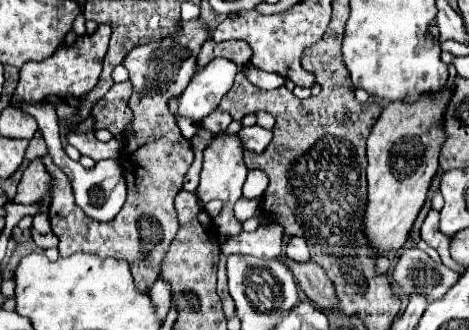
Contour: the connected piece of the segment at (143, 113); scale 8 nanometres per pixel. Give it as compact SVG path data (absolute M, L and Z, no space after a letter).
M201 18L179 22L177 34L169 34L163 40L135 46L125 56L123 66L129 70L129 82L133 84L133 94L127 100L127 106L133 112L133 120L125 128L127 140L119 156L119 164L127 182L127 200L121 212L111 222L101 224L83 214L83 210L77 208L73 200L69 178L61 172L61 168L53 164L51 156L41 158L45 170L53 180L49 218L53 234L59 238L59 254L63 258L75 252L97 254L101 258L123 258L129 262L139 288L151 288L157 280L165 248L169 248L179 228L173 198L181 190L183 178L193 162L191 142L181 136L175 124L175 116L169 112L169 100L179 98L181 92L187 88L191 76L197 70L197 54L209 40L209 30L211 28Z

